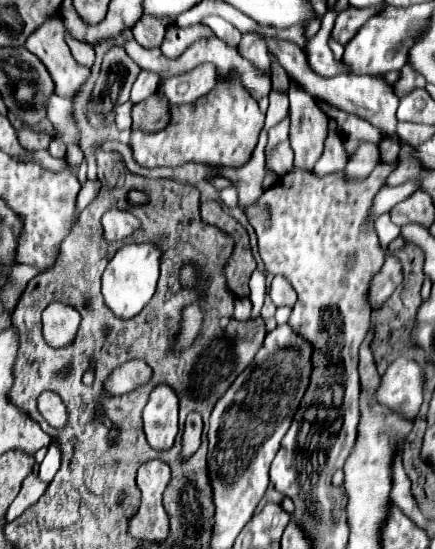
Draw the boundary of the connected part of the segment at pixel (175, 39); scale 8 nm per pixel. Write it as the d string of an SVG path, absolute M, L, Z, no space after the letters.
M202 23L186 27L186 29L172 27L172 29L168 29L168 33L164 37L162 53L166 53L168 57L180 57L182 51L186 51L192 43L196 43L198 39L204 39L204 37L214 37L214 33L210 27L206 27Z

